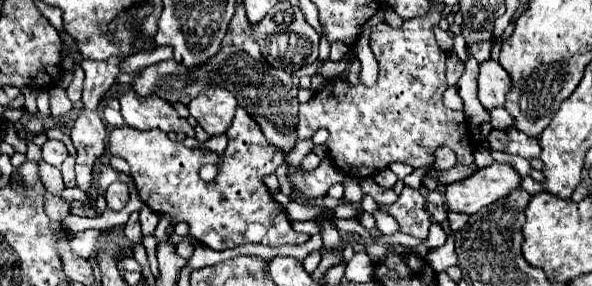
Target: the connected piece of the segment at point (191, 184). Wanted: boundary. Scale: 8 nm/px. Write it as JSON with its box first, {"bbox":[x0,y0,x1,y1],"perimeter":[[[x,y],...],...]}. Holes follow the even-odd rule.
{"bbox":[109,108,305,250],"perimeter":[[[243,108],[235,110],[235,120],[231,122],[231,128],[227,130],[227,138],[229,138],[229,144],[227,144],[225,154],[217,156],[217,154],[203,150],[203,148],[195,148],[195,150],[185,148],[181,142],[169,140],[167,134],[159,132],[159,130],[135,132],[135,128],[123,126],[123,128],[115,128],[111,132],[109,150],[111,150],[111,154],[127,160],[127,164],[131,168],[131,176],[133,176],[135,186],[137,186],[137,192],[139,192],[141,200],[153,212],[165,212],[165,214],[171,214],[173,218],[177,218],[179,222],[187,222],[189,234],[195,236],[201,244],[205,244],[211,250],[227,250],[227,248],[235,248],[235,246],[247,244],[247,242],[257,242],[257,244],[261,242],[265,246],[303,244],[305,236],[293,232],[285,210],[281,208],[281,204],[277,204],[273,200],[271,192],[267,190],[267,186],[263,182],[265,176],[273,174],[285,162],[281,152],[265,140],[257,122]],[[205,162],[219,164],[219,174],[213,182],[205,182],[199,178],[199,168]]]}

